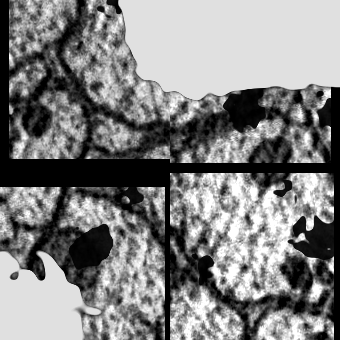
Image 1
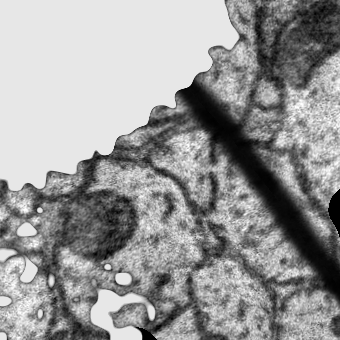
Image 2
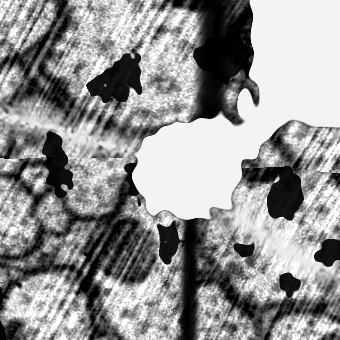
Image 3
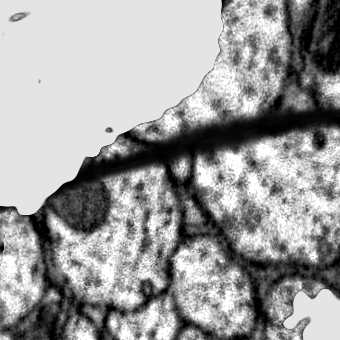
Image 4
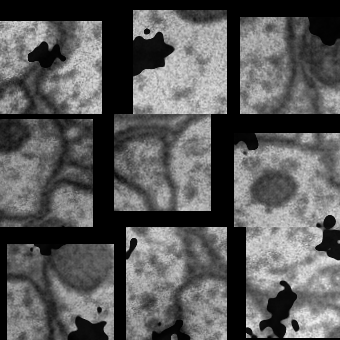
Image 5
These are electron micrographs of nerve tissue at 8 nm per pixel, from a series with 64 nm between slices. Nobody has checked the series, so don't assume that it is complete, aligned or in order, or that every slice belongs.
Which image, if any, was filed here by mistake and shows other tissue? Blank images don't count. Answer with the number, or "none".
none

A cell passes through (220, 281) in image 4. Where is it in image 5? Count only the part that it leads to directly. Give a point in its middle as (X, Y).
(221, 328)

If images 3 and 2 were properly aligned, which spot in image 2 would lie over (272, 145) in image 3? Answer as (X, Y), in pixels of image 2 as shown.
(292, 175)

